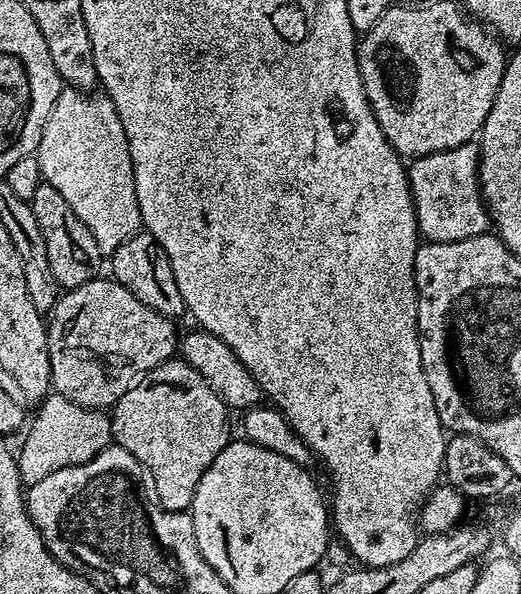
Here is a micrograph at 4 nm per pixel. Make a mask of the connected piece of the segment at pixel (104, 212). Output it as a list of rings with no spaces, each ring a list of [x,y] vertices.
[[[75,87],[62,90],[52,113],[48,113],[36,154],[44,182],[72,205],[72,213],[88,225],[102,252],[113,253],[143,230],[128,137],[124,137],[124,125],[120,125],[120,117],[105,93],[87,93]]]

